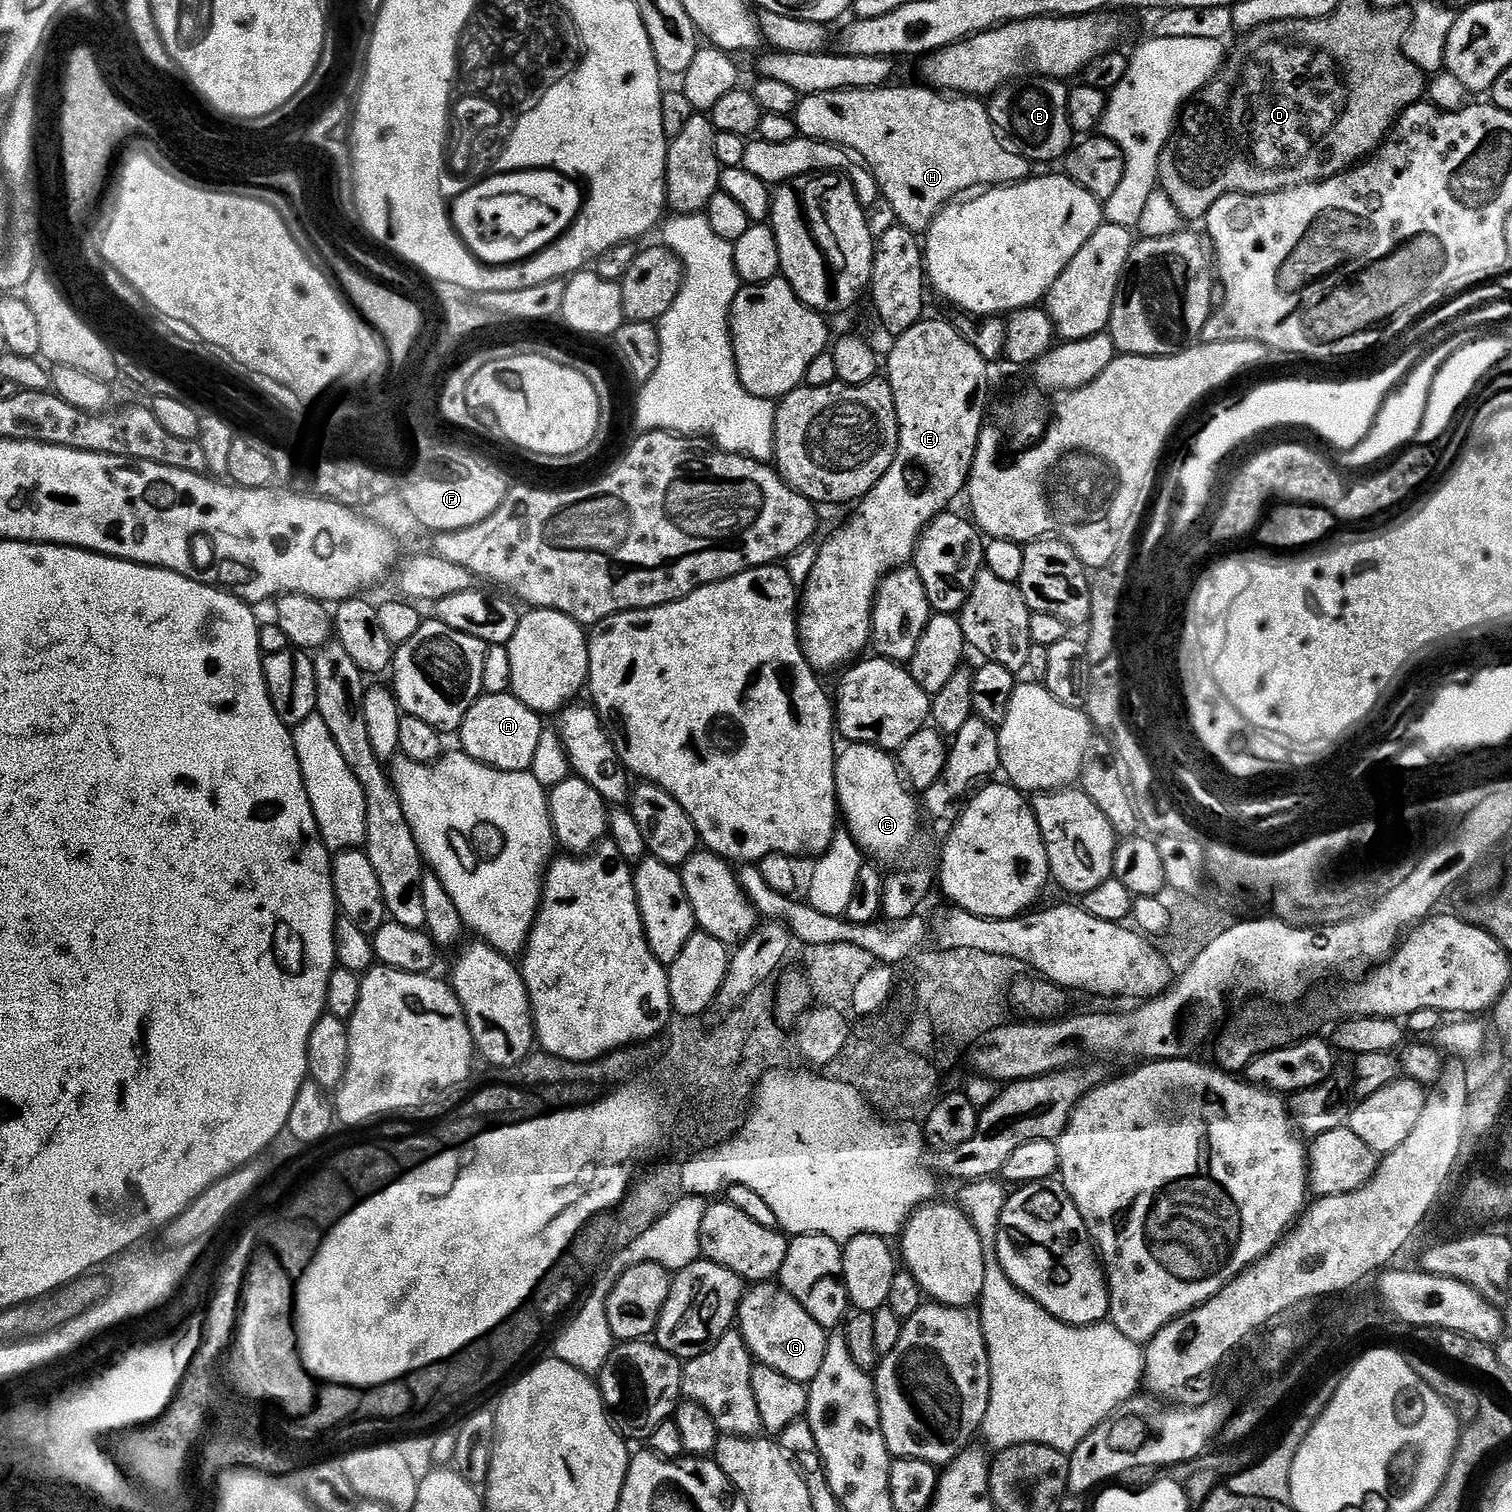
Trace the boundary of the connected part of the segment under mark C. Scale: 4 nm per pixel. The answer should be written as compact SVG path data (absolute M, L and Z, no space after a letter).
M854 743L847 747L836 757L836 803L843 823L844 820L848 823L846 831L865 857L873 856L871 859L876 862L899 861L922 824L917 797L915 800L911 796L913 793L906 787L897 761L883 748Z

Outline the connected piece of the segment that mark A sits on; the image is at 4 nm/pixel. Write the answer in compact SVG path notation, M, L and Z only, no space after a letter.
M508 692L502 694L481 695L479 700L470 706L462 722L458 739L459 747L471 760L482 762L491 768L503 772L527 772L534 762L538 740L546 729L541 713L530 710L517 696Z

